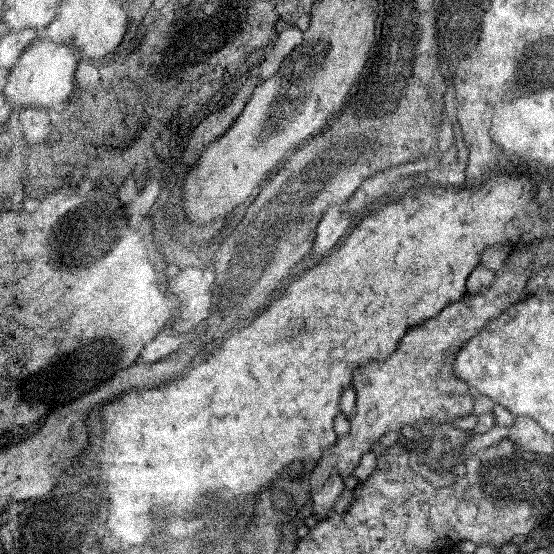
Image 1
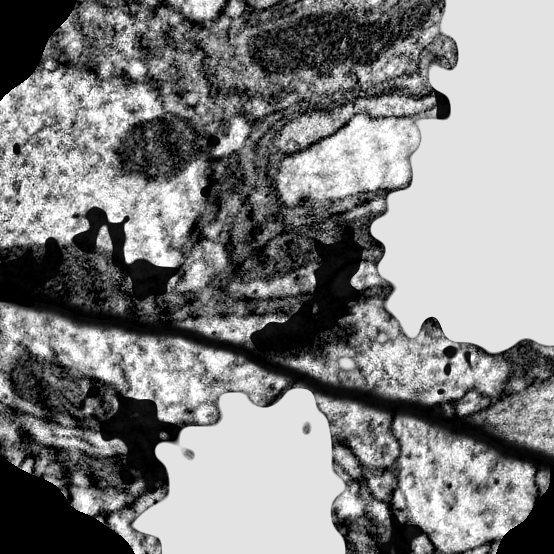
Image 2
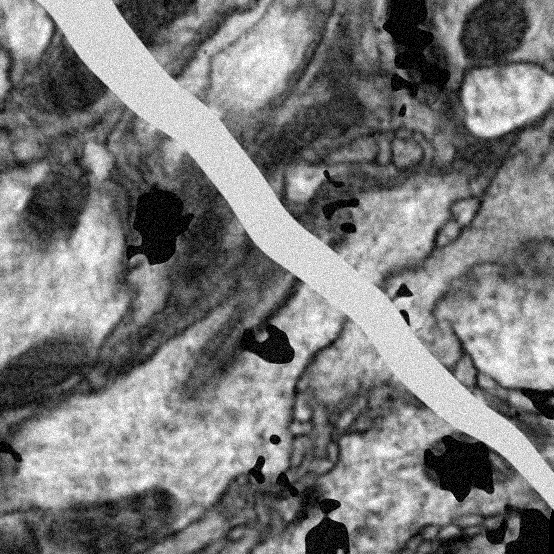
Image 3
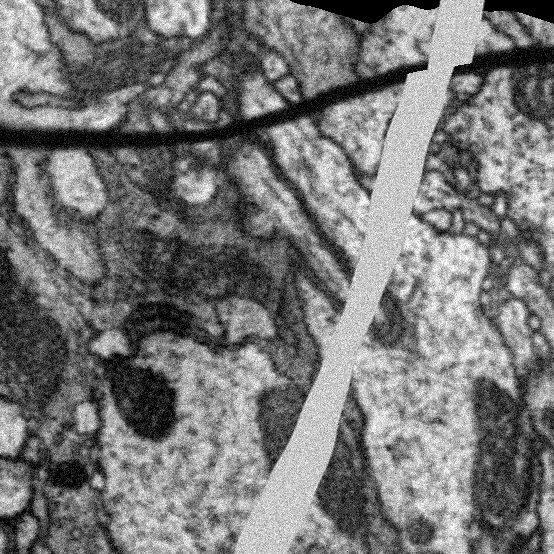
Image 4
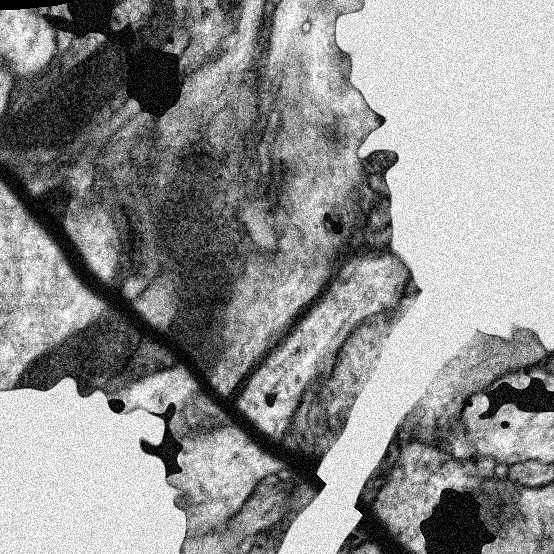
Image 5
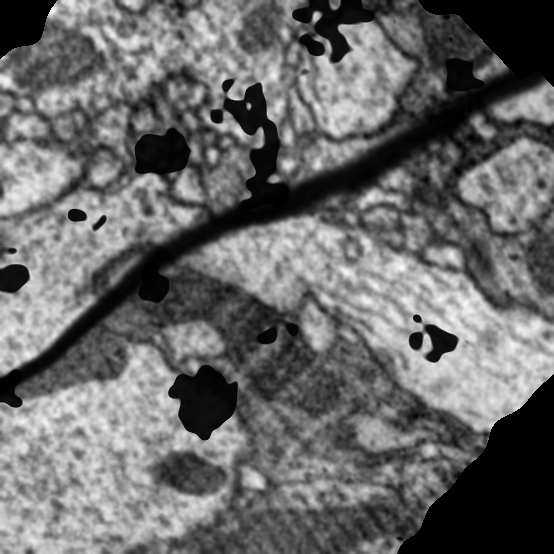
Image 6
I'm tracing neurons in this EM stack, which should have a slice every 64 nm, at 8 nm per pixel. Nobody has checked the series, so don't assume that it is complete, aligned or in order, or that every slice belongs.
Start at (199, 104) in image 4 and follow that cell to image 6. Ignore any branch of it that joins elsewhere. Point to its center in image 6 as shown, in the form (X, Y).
(382, 216)

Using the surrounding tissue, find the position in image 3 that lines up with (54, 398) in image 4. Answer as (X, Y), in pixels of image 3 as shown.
(30, 114)

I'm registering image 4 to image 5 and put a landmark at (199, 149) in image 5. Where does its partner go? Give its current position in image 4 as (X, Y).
(92, 218)

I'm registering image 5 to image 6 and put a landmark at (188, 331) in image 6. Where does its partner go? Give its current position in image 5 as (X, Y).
(161, 311)

